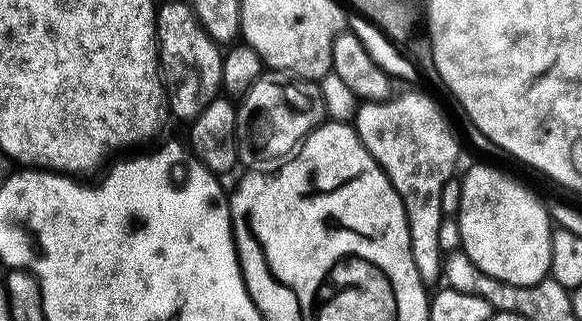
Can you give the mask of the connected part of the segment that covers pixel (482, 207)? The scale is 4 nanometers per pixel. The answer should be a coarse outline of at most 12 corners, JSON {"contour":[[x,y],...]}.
{"contour":[[492,166],[462,174],[460,249],[494,280],[549,277],[549,207]]}

